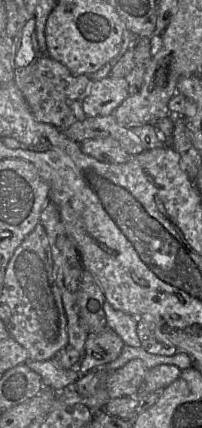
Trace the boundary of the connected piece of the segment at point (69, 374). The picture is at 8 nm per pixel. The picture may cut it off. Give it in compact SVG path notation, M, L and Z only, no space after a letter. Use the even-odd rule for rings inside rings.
M54 358L46 361L32 361L28 359L25 364L39 374L42 387L61 391L74 385L80 374L77 368L65 370Z

